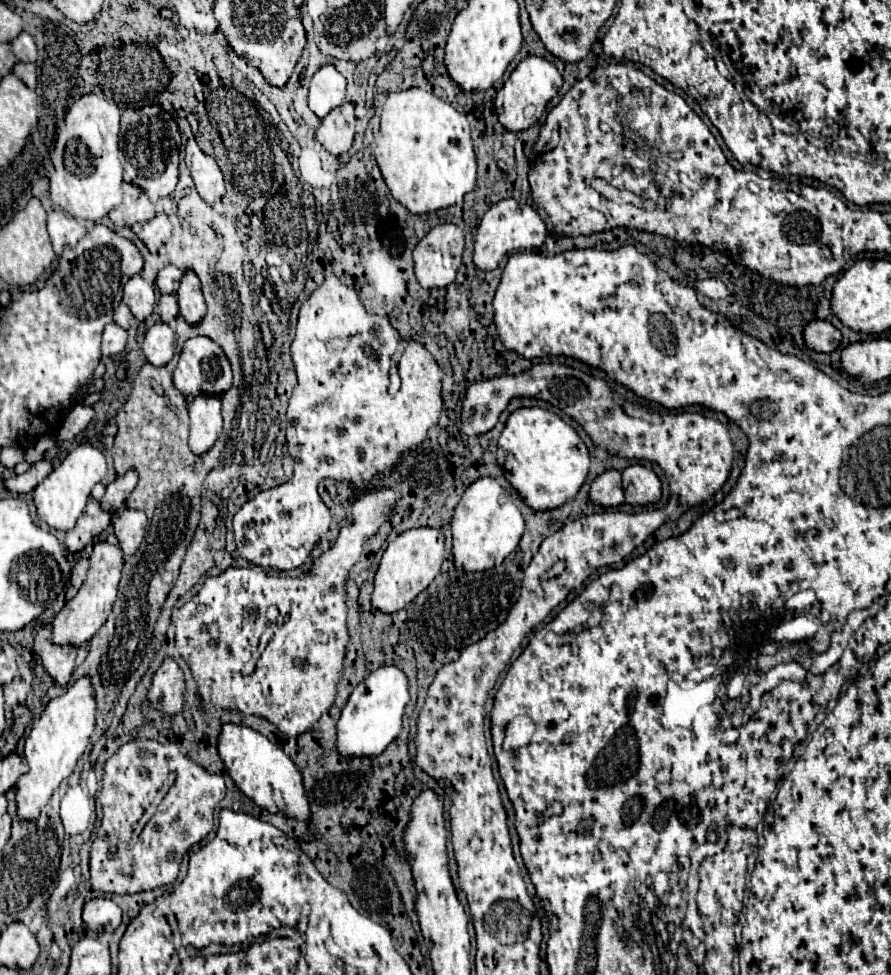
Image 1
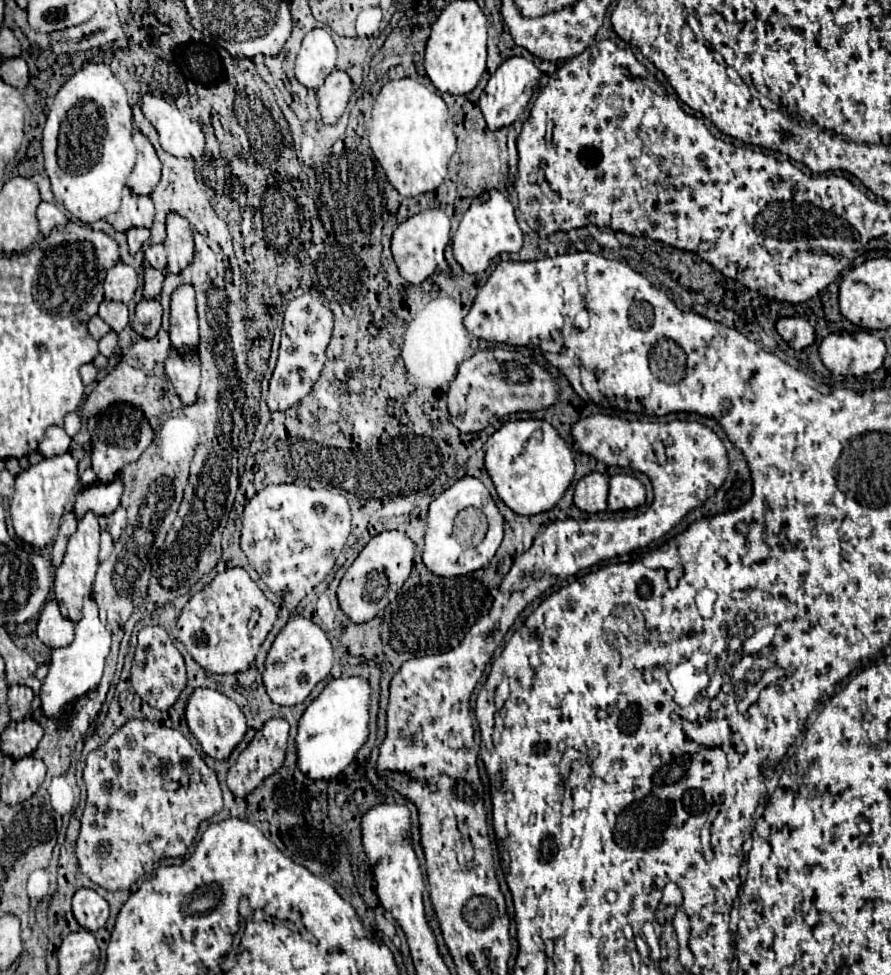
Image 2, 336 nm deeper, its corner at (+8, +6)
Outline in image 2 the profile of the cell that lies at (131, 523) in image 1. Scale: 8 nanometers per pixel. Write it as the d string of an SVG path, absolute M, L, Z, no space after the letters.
M119 506L111 516L107 516L107 532L111 534L113 540L117 540L121 536L121 532L127 526L127 516L125 516L125 508Z

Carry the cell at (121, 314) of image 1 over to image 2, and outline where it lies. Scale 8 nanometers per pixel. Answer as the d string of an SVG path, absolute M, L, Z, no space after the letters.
M103 300L99 304L99 316L111 326L111 330L121 332L129 324L129 314L127 306L123 302L113 302L113 300Z

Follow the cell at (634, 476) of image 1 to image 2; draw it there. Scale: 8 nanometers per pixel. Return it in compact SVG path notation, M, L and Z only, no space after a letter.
M615 474L609 480L609 510L633 510L645 504L645 486L631 474Z

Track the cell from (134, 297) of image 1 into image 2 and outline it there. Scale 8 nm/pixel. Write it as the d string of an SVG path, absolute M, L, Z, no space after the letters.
M117 262L113 268L107 270L105 298L127 304L133 298L135 288L137 288L137 272L131 266Z

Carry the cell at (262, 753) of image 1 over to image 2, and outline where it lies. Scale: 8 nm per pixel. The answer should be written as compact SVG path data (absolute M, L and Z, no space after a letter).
M195 688L191 692L191 696L187 698L185 720L187 720L191 734L201 744L203 752L211 758L217 758L217 760L225 760L247 732L245 714L241 712L241 708L231 698L227 698L225 694L221 694L213 688Z

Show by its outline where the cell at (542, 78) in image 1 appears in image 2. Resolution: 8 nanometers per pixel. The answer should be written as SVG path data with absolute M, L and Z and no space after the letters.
M509 58L497 68L497 72L489 78L479 102L489 130L499 130L503 126L509 126L517 120L519 114L523 114L535 88L539 86L539 78L541 78L541 72L527 58Z

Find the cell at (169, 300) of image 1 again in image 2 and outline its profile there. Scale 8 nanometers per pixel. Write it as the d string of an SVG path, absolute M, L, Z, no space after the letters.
M145 266L145 276L143 276L145 290L143 290L143 296L145 298L157 298L159 296L159 290L163 286L163 278L165 278L165 272L163 270Z

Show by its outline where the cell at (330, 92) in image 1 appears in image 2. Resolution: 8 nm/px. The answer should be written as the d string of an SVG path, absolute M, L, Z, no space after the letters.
M313 28L303 38L295 60L295 76L303 86L317 90L323 84L325 76L335 70L335 60L337 52L329 30Z

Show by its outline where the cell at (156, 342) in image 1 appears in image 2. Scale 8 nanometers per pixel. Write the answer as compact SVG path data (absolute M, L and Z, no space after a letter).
M141 300L137 304L137 320L133 320L133 330L143 338L153 338L161 326L161 306L159 300Z

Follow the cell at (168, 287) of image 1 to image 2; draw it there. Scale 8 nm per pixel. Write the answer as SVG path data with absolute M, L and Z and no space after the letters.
M151 244L149 248L145 248L145 258L153 268L159 268L159 270L167 268L167 254L163 244Z

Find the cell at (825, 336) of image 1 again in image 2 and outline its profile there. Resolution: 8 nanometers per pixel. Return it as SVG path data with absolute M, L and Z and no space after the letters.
M779 318L775 324L779 336L795 350L803 350L813 344L815 330L803 318Z

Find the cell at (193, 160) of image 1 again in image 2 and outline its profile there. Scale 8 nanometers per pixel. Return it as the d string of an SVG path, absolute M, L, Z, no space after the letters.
M139 94L139 106L159 134L159 144L165 152L179 158L201 158L205 154L205 138L201 126L181 114L177 106L161 96Z

